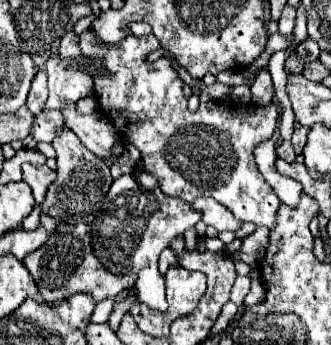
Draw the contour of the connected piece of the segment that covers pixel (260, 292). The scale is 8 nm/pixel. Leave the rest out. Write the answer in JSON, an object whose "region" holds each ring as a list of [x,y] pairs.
{"region":[[[252,283],[252,289],[250,289],[250,293],[246,295],[244,305],[246,305],[246,307],[252,307],[252,305],[258,305],[260,301],[264,301],[264,299],[266,299],[264,285],[260,285],[260,283]]]}

